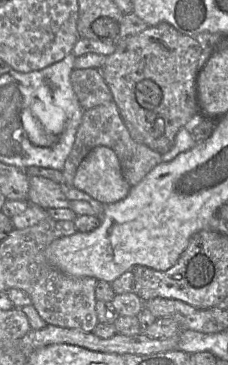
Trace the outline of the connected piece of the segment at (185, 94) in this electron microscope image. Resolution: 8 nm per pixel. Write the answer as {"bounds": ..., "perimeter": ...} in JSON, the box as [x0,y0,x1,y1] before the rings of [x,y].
{"bounds":[100,22,202,154],"perimeter":[[[163,22],[127,36],[117,44],[115,52],[106,56],[106,61],[100,68],[101,73],[135,141],[164,154],[173,146],[178,131],[197,121],[194,116],[194,84],[201,64],[201,54],[202,47],[195,37],[183,34],[169,23]]]}

